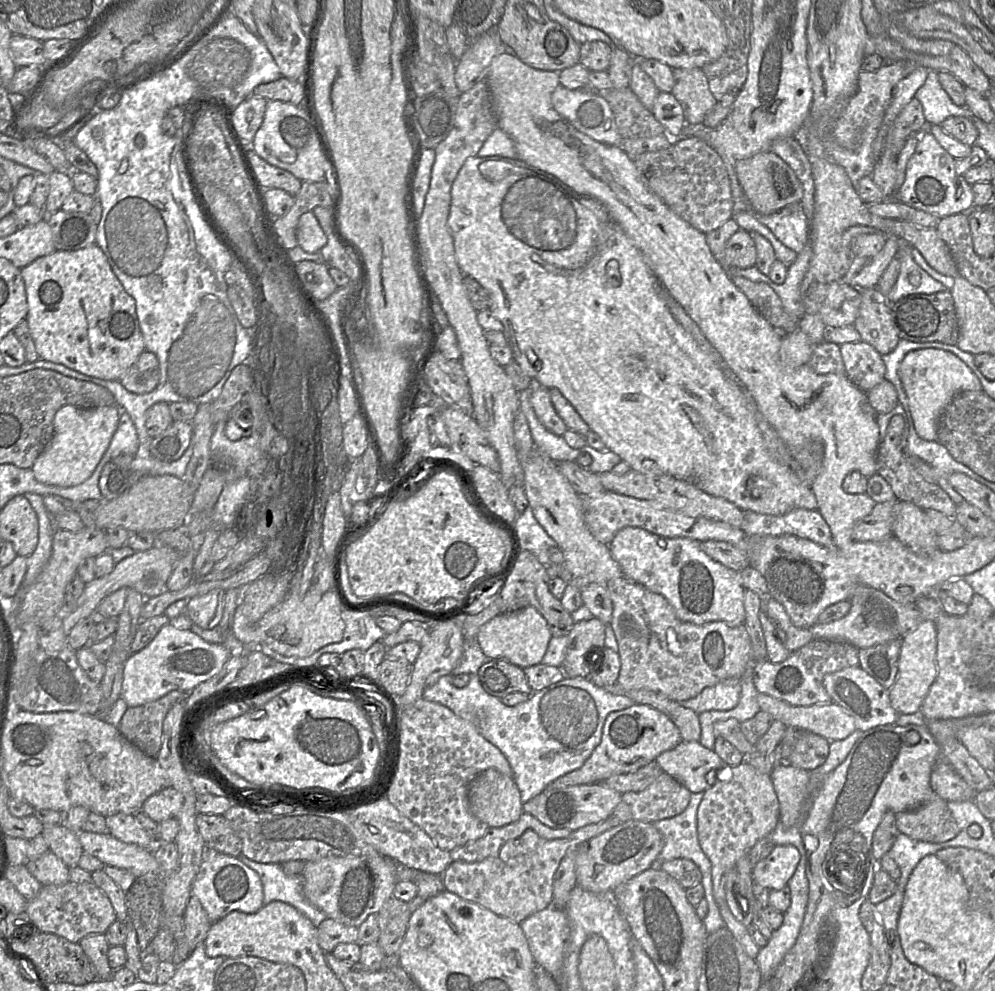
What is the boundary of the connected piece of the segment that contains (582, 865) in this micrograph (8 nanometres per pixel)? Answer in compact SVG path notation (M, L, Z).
M639 820L617 825L576 848L575 873L577 885L596 894L609 894L615 887L652 866L664 846L664 838L653 823Z

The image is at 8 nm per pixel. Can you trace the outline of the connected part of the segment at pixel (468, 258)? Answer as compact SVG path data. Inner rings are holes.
M501 156L468 158L451 187L448 228L453 236L455 256L464 275L477 280L491 295L490 311L503 324L504 336L512 350L512 359L532 378L534 385L556 388L570 402L604 442L632 470L644 474L664 474L686 481L701 491L724 498L742 511L779 516L803 508L817 510L811 488L801 482L789 466L775 460L768 452L758 427L757 407L740 383L732 381L723 367L706 354L692 336L673 317L668 292L648 266L640 250L612 220L608 210L590 197L574 194L552 175L531 167L519 159Z

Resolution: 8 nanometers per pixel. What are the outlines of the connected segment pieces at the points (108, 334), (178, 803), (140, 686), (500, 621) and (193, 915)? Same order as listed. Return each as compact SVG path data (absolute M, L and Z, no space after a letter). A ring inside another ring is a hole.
M96 244L76 251L54 251L37 258L20 273L28 305L26 320L40 359L62 364L87 376L120 380L146 350L135 300L125 291L106 255Z
M172 786L149 796L142 805L142 811L151 819L160 823L176 817L184 802L183 794Z
M165 625L145 648L131 653L127 658L120 698L125 700L128 707L135 707L157 700L174 690L192 691L216 675L230 657L222 644L207 642L191 630Z
M528 606L495 616L481 626L476 637L487 659L501 659L527 668L542 662L552 633L540 612Z
M191 896L184 913L184 935L175 943L171 961L175 966L181 965L201 942L204 942L211 922L200 901Z

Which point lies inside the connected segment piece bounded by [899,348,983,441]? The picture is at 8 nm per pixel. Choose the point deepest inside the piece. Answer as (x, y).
(931, 377)

